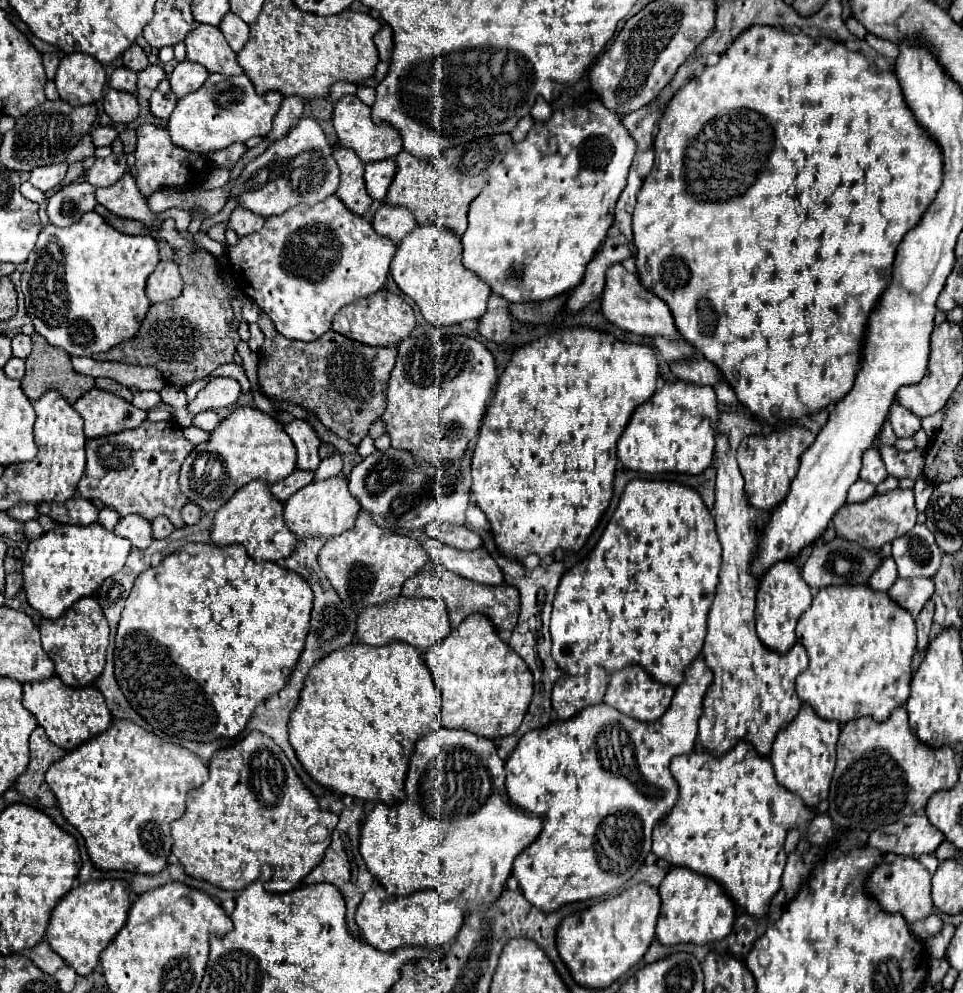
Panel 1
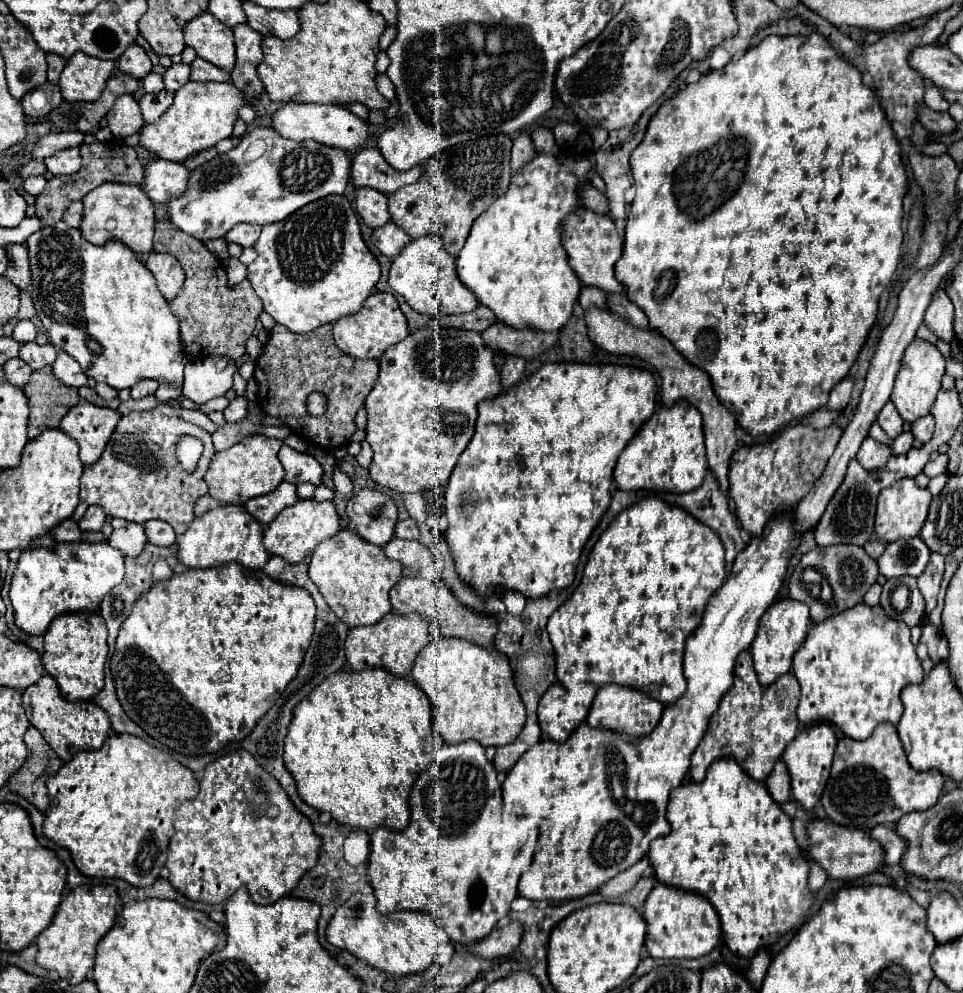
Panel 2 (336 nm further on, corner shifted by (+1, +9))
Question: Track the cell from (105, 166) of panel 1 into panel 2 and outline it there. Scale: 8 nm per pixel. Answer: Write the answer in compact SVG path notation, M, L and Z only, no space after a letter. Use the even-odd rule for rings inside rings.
M148 161L146 165L146 179L142 183L142 191L154 201L166 205L170 199L184 195L190 179L190 169L182 163L174 161Z

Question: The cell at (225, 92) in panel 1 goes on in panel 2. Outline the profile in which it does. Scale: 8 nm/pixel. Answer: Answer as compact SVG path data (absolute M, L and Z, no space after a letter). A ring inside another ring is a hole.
M188 81L182 89L176 91L174 103L170 109L152 125L144 125L140 129L140 145L152 155L168 161L182 163L196 153L214 147L218 141L232 135L232 125L238 117L238 109L244 105L242 93L228 83L194 83Z

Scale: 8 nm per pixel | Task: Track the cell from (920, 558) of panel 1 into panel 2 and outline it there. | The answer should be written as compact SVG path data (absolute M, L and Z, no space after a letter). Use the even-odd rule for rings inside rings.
M920 537L898 539L886 545L884 553L878 557L878 565L880 565L880 573L886 579L904 577L904 575L918 577L926 569L928 557L930 557L930 549Z

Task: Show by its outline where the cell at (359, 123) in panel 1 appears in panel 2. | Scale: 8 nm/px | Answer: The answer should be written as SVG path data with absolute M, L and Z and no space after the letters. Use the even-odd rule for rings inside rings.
M286 103L272 115L272 125L276 133L292 141L318 141L322 145L338 147L344 151L358 151L368 139L368 127L362 119L352 115L342 105L318 105L318 103Z

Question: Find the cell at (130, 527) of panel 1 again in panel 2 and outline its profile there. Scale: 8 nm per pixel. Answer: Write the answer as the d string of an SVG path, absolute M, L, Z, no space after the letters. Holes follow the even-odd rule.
M128 523L124 529L114 529L108 543L120 549L126 557L138 557L146 545L146 533L140 523Z

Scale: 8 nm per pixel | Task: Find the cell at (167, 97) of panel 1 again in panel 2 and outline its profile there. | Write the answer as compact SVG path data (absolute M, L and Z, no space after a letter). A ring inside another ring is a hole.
M166 89L160 91L160 93L146 93L138 101L140 111L144 115L144 121L146 123L158 121L166 113L166 109L172 105L172 101L174 101L174 93L172 91L166 91Z

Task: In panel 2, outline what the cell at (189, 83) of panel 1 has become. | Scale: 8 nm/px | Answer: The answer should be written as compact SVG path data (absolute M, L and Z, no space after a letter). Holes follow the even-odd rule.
M196 57L190 67L192 67L190 81L230 81L230 73L228 71L208 63L206 59Z

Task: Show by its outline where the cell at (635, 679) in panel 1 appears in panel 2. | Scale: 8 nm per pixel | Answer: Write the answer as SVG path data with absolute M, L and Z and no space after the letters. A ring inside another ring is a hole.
M606 685L606 687L598 689L586 723L596 729L610 729L610 731L626 733L630 737L644 737L644 735L652 733L652 729L658 725L662 711L664 711L662 703L650 699L648 695L644 695L636 689L628 689L622 685Z

